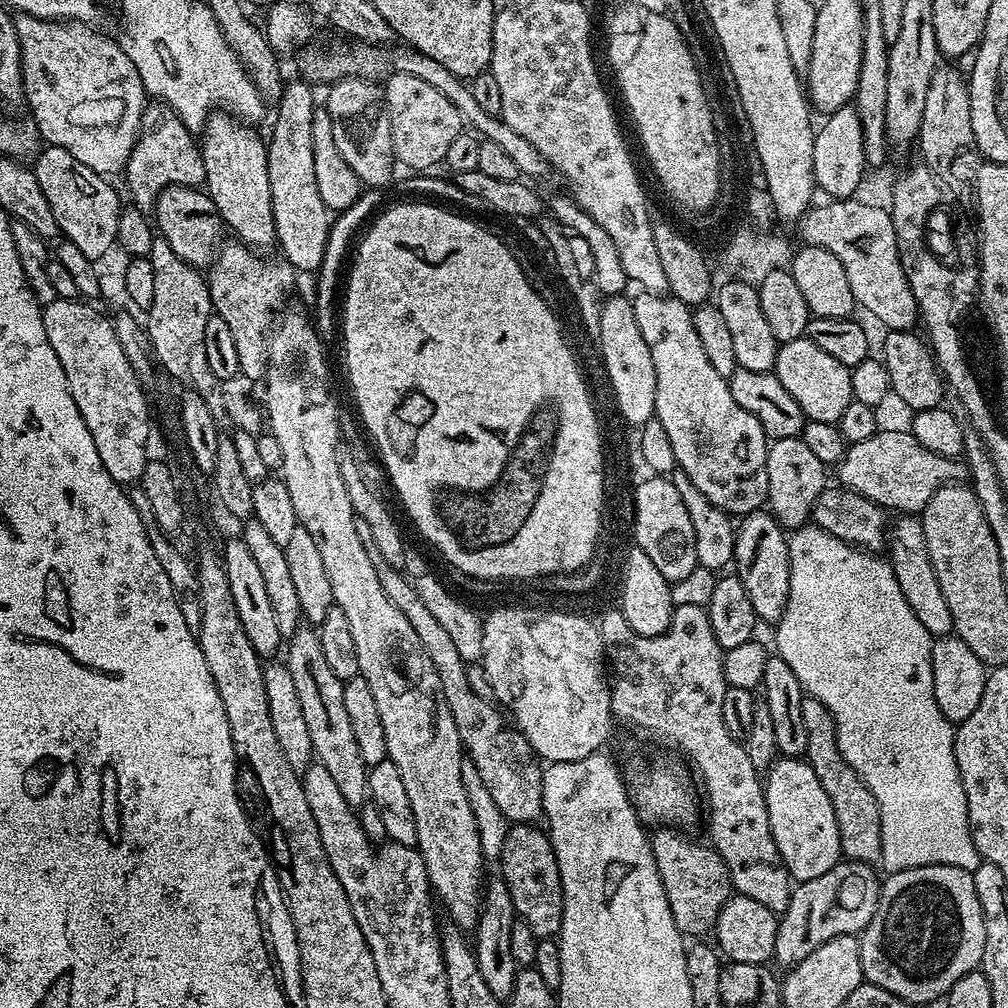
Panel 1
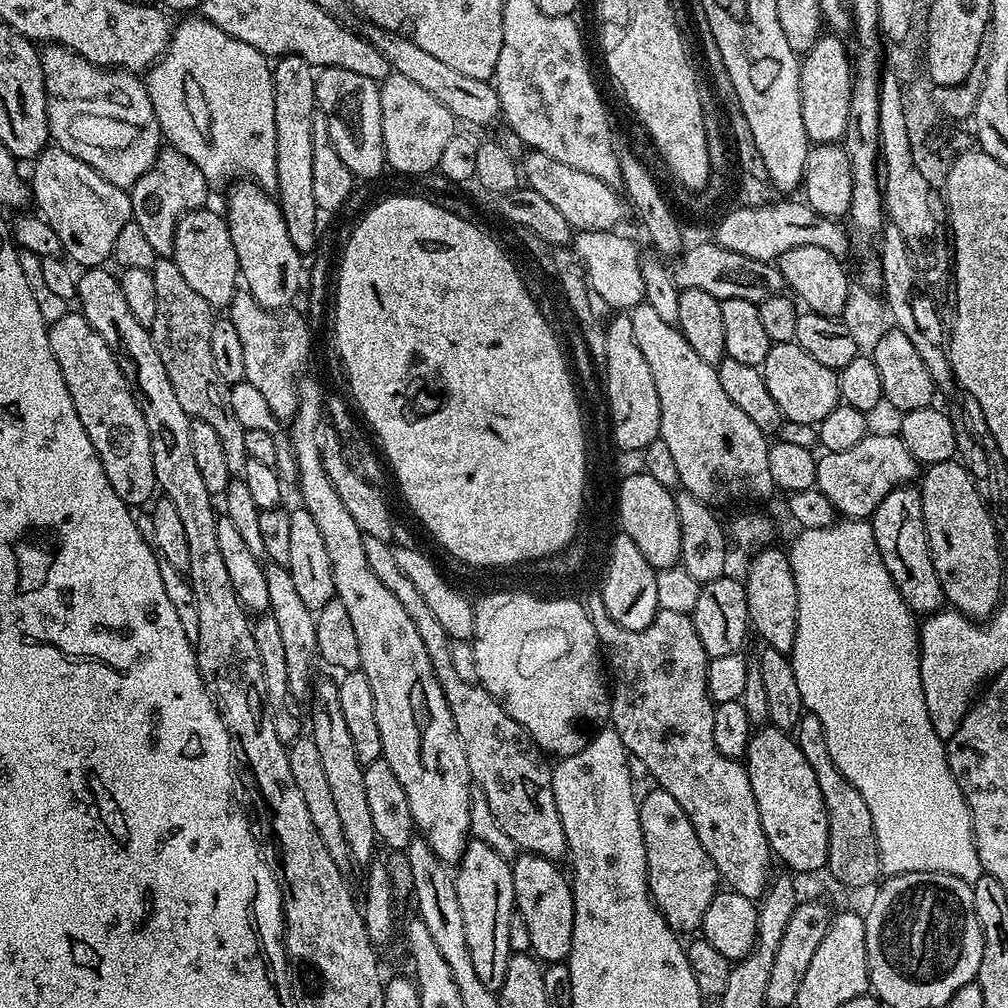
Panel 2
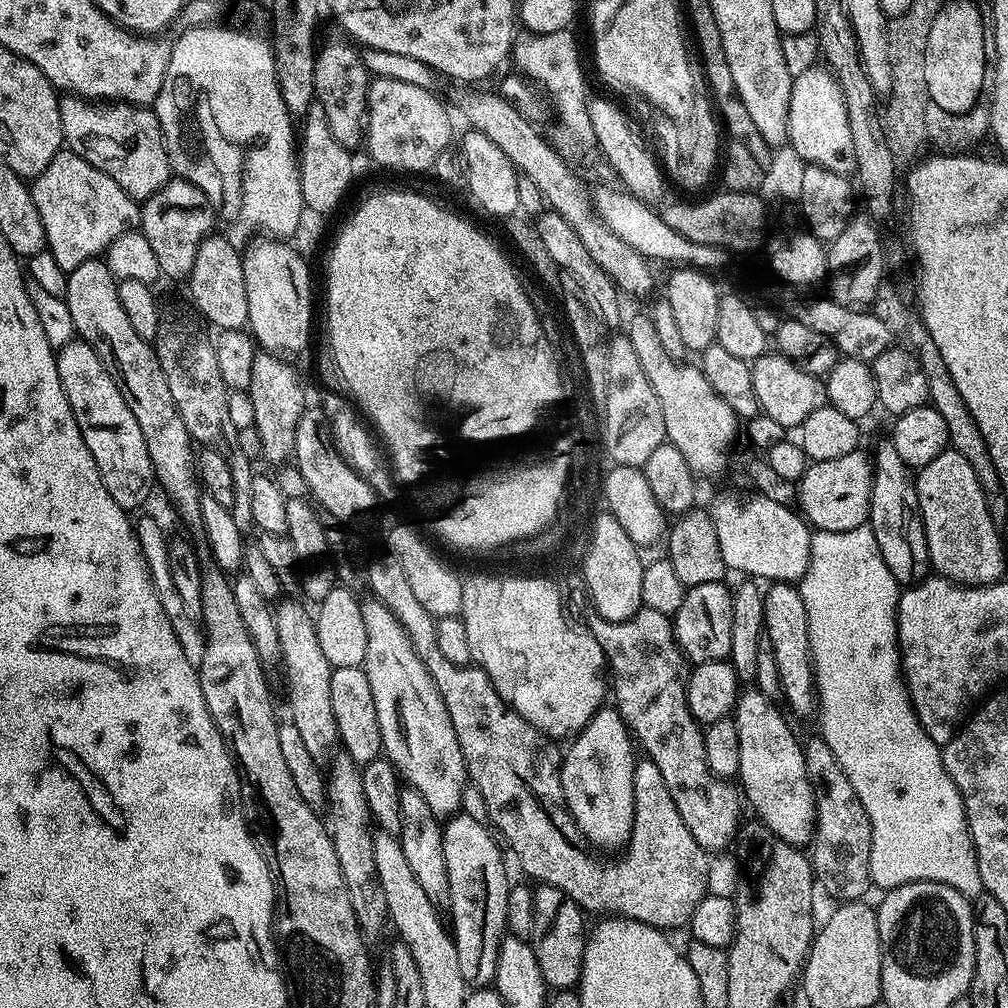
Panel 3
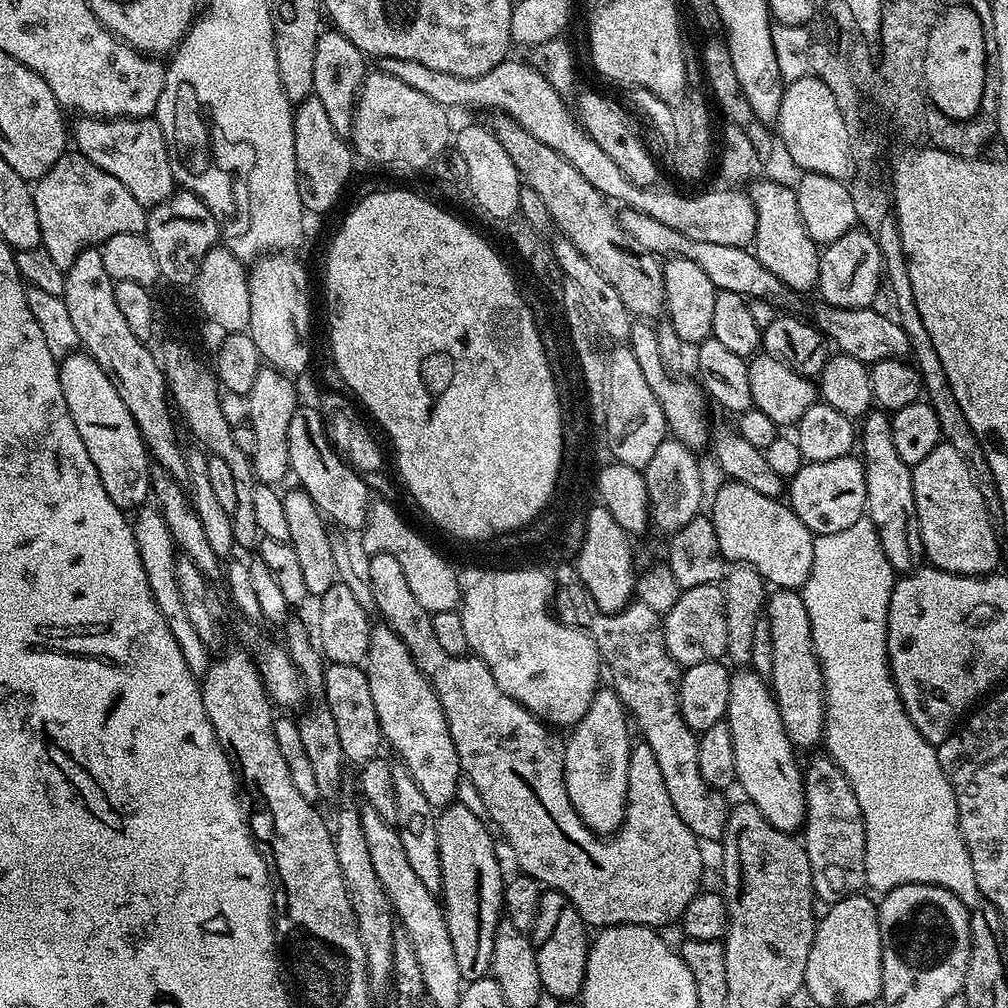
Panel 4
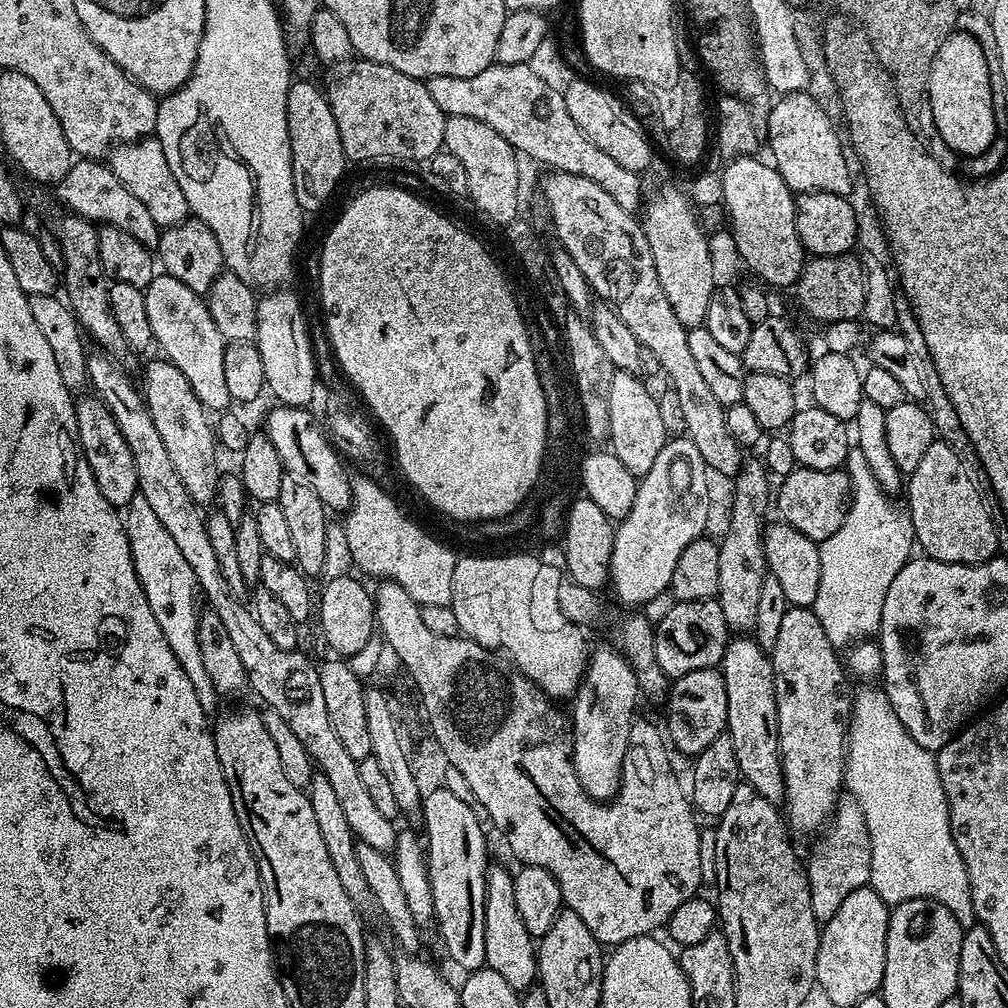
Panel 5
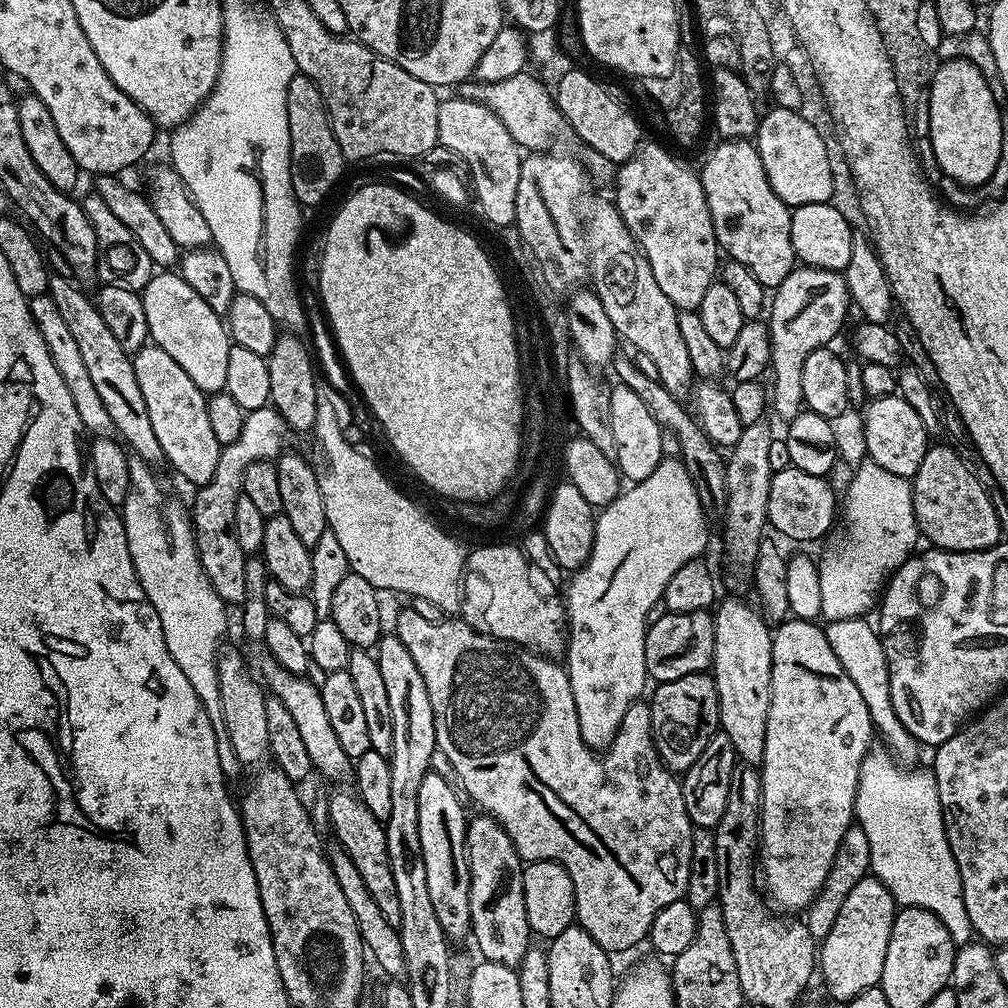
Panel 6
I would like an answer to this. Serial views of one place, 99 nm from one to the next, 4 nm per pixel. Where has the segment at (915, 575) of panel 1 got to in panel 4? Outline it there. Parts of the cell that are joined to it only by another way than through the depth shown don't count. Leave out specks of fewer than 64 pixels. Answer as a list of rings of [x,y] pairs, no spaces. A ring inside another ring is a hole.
[[[871,409],[861,421],[858,444],[862,446],[860,457],[866,474],[868,518],[876,528],[880,545],[893,572],[914,572],[925,563],[924,543],[914,506],[911,467],[902,462],[894,447],[891,417],[881,409]]]

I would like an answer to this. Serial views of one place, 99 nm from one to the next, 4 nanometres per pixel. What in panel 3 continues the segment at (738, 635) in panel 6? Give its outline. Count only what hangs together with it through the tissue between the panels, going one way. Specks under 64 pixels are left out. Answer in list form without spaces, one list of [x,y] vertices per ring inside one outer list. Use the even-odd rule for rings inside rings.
[[[755,690],[741,691],[734,709],[734,719],[738,726],[738,758],[740,771],[738,784],[742,789],[743,799],[756,811],[755,819],[765,824],[774,836],[782,838],[782,842],[797,846],[811,845],[812,836],[816,832],[816,799],[810,786],[810,778],[806,774],[806,762],[801,741],[796,741],[788,720],[776,709],[773,701],[767,700],[761,692]]]

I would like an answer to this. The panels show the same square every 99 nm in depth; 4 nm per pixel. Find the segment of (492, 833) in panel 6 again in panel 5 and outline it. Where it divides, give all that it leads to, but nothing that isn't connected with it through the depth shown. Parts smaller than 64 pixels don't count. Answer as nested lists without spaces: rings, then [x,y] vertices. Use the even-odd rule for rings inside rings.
[[[489,867],[486,878],[486,902],[484,903],[484,925],[486,926],[485,965],[494,970],[518,994],[523,994],[537,983],[537,941],[526,930],[514,902],[513,873],[504,868]]]

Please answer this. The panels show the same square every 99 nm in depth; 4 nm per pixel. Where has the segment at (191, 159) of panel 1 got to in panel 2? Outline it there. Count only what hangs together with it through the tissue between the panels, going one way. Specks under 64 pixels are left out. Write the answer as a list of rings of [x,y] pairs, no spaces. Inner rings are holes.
[[[171,146],[161,150],[150,170],[146,170],[146,174],[142,174],[138,182],[134,182],[130,190],[132,219],[138,222],[138,226],[142,226],[144,237],[150,242],[150,246],[154,246],[157,257],[171,257],[174,250],[174,230],[178,222],[190,210],[205,207],[209,203],[208,192],[210,193],[210,185],[202,170],[198,170],[198,166],[190,162],[190,158]]]

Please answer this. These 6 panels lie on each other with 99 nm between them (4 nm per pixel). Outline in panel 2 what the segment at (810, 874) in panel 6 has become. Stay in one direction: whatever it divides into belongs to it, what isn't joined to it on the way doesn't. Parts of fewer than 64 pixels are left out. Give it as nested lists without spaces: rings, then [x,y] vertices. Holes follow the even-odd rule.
[[[772,546],[761,547],[755,553],[757,556],[748,564],[748,580],[743,581],[748,618],[751,631],[755,635],[757,632],[767,647],[788,654],[794,646],[794,634],[798,626],[798,590],[794,586],[788,552],[785,549],[768,547]]]

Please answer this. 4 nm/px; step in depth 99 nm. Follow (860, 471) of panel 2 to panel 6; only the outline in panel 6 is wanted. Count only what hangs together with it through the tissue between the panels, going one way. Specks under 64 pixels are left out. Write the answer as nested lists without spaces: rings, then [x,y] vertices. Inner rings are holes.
[[[789,467],[781,472],[773,472],[770,482],[768,524],[771,531],[781,532],[788,540],[816,540],[824,536],[832,528],[832,523],[837,523],[838,508],[832,505],[834,489],[825,477],[806,474],[802,470]]]

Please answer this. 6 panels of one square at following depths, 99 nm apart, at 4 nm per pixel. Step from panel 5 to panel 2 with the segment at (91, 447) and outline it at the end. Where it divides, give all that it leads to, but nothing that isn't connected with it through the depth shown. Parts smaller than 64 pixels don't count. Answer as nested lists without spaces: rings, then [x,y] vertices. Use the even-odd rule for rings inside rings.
[[[69,310],[65,316],[49,324],[48,337],[50,350],[54,350],[54,358],[62,370],[66,390],[70,390],[74,410],[78,410],[82,430],[90,434],[90,442],[102,462],[106,478],[110,478],[110,486],[114,486],[114,494],[118,494],[118,498],[122,498],[122,502],[129,506],[144,503],[147,505],[153,499],[152,492],[157,491],[154,458],[150,454],[150,430],[146,430],[146,418],[142,418],[136,394],[122,374],[115,354],[110,350],[110,346],[106,346],[102,334],[98,334],[98,330],[94,330],[94,326],[90,326],[90,322],[86,322],[86,318],[76,310]]]

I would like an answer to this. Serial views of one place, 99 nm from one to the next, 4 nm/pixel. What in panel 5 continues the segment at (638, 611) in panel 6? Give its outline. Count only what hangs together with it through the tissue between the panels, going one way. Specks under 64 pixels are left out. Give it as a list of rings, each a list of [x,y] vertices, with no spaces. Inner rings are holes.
[[[680,434],[677,440],[669,439],[662,446],[662,450],[658,454],[658,458],[654,458],[654,466],[650,466],[650,470],[645,476],[639,477],[636,485],[636,497],[634,498],[634,506],[630,506],[630,510],[624,515],[623,520],[615,525],[614,531],[616,537],[612,543],[612,557],[608,563],[608,571],[610,573],[610,588],[616,591],[616,596],[621,600],[624,606],[643,606],[650,602],[655,595],[669,591],[672,575],[674,574],[674,566],[678,566],[678,557],[682,554],[682,550],[686,550],[686,546],[690,546],[690,542],[694,542],[699,536],[705,535],[704,527],[708,524],[708,476],[706,465],[702,454],[698,454],[698,446],[694,446],[694,442],[688,439],[687,435]],[[611,646],[593,647],[588,669],[571,701],[572,716],[570,712],[572,765],[582,790],[592,800],[607,802],[620,788],[622,762],[626,758],[632,721],[637,715],[636,696],[636,675],[625,656]]]

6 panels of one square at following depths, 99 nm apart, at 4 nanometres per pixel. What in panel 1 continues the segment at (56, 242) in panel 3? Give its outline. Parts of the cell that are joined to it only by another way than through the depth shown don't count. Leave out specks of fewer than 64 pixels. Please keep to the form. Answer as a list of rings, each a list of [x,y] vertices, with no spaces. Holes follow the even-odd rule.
[[[51,146],[43,150],[45,152],[34,163],[34,171],[46,194],[46,202],[50,202],[50,210],[54,210],[60,236],[74,242],[86,258],[99,261],[99,256],[106,255],[116,244],[118,214],[122,207],[119,194],[108,185],[105,177],[90,170],[90,166],[82,166],[74,154],[66,154],[66,150]]]

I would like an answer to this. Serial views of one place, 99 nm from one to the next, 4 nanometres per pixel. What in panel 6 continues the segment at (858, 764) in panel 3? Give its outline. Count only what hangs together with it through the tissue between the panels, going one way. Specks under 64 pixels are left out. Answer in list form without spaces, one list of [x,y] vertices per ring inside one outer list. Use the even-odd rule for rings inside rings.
[[[867,458],[855,465],[852,481],[847,492],[843,493],[842,524],[844,520],[844,541],[832,548],[819,561],[820,581],[822,582],[821,617],[828,622],[852,622],[864,618],[868,611],[877,607],[882,593],[892,575],[905,564],[908,557],[917,551],[916,543],[921,543],[920,527],[916,524],[914,502],[912,501],[912,481],[907,476],[890,474],[882,470],[878,462]],[[883,747],[869,750],[860,771],[854,820],[866,834],[866,842],[870,842],[871,875],[890,890],[897,905],[900,908],[921,908],[940,919],[952,940],[968,942],[973,939],[974,933],[970,914],[966,914],[966,898],[962,898],[962,874],[958,874],[958,862],[954,862],[954,854],[946,838],[936,780],[927,771],[916,771],[920,770],[909,770],[897,764]]]

